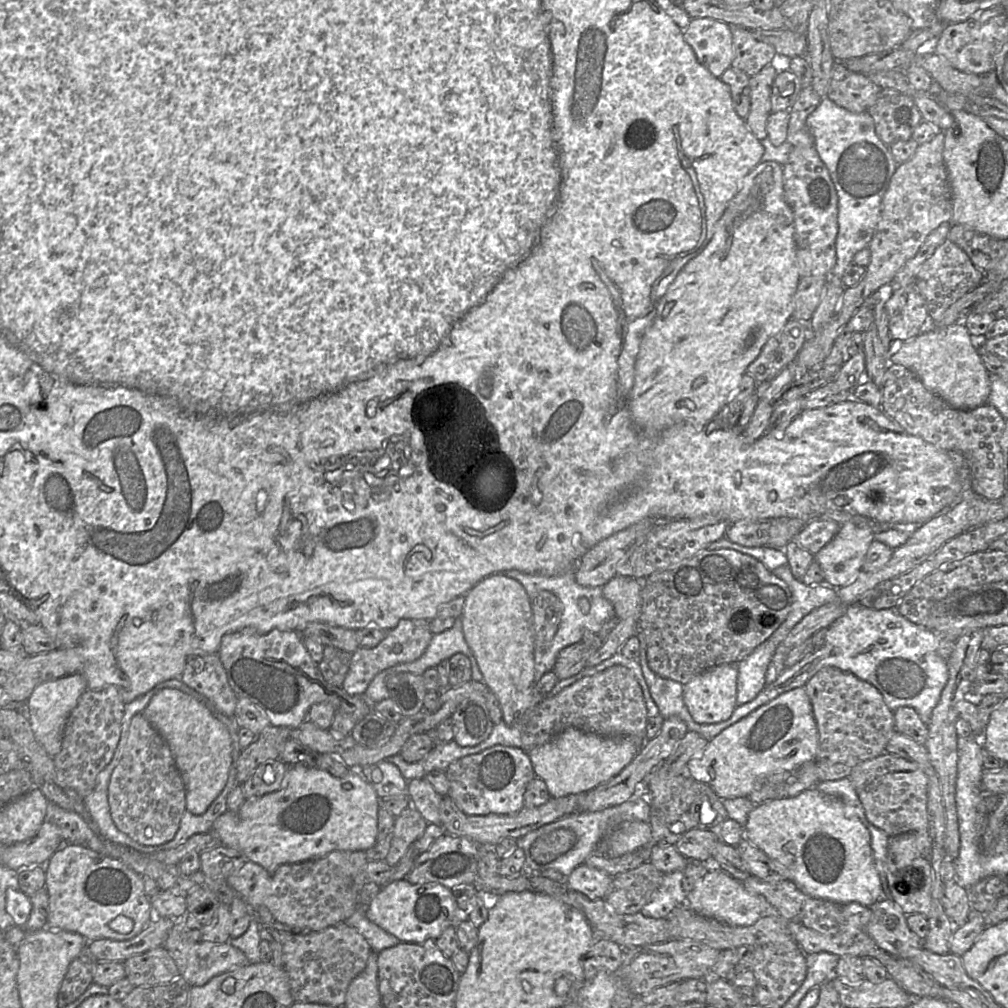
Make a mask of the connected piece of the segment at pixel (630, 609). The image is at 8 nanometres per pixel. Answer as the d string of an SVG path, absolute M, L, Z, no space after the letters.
M615 576L603 587L603 595L615 610L617 618L638 621L642 611L642 582L630 576Z

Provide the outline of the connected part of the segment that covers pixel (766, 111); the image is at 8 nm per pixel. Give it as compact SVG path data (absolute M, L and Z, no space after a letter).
M768 64L749 77L750 111L745 123L760 141L767 137L767 119L771 113L771 93L774 79L780 69L778 64Z

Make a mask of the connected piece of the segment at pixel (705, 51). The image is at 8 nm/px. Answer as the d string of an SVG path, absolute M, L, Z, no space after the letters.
M692 18L683 30L685 41L698 62L714 77L720 78L734 58L731 27L712 18Z

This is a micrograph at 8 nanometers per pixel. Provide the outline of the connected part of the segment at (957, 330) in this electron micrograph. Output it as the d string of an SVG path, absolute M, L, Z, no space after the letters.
M930 322L915 338L903 342L891 358L891 363L902 365L915 373L927 389L955 409L972 410L988 403L990 374L981 361L976 339L962 322L946 327L938 327Z

